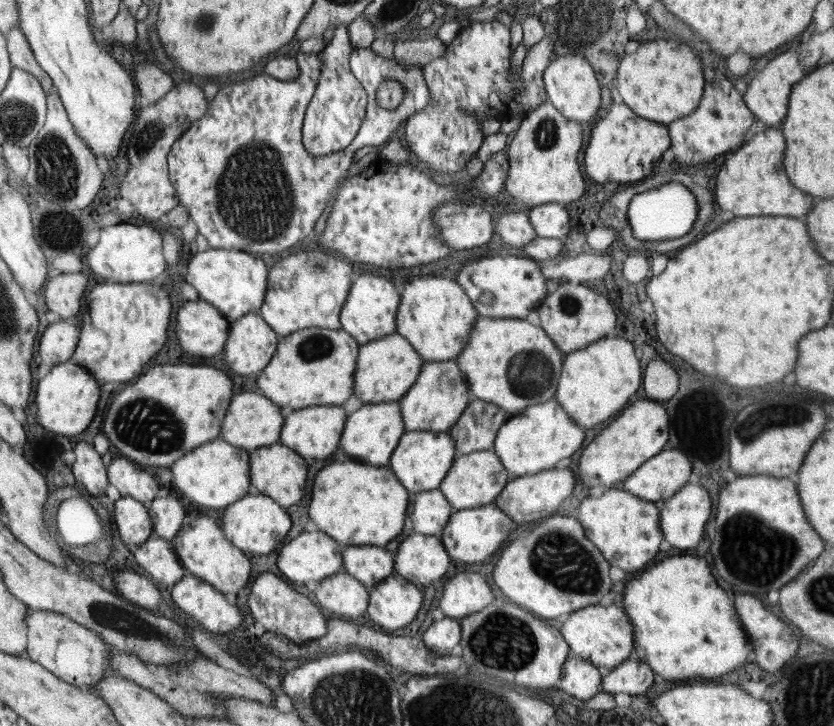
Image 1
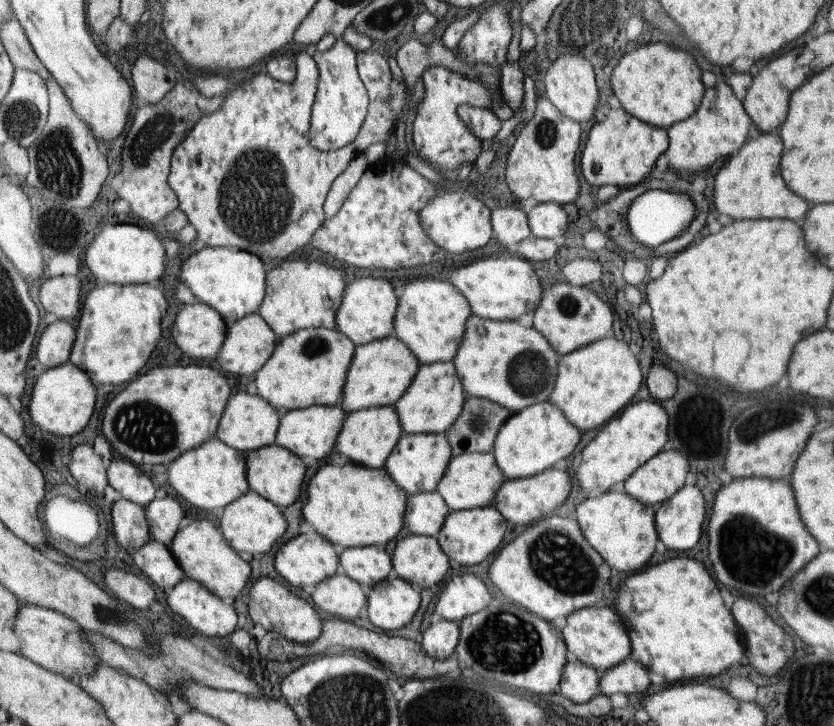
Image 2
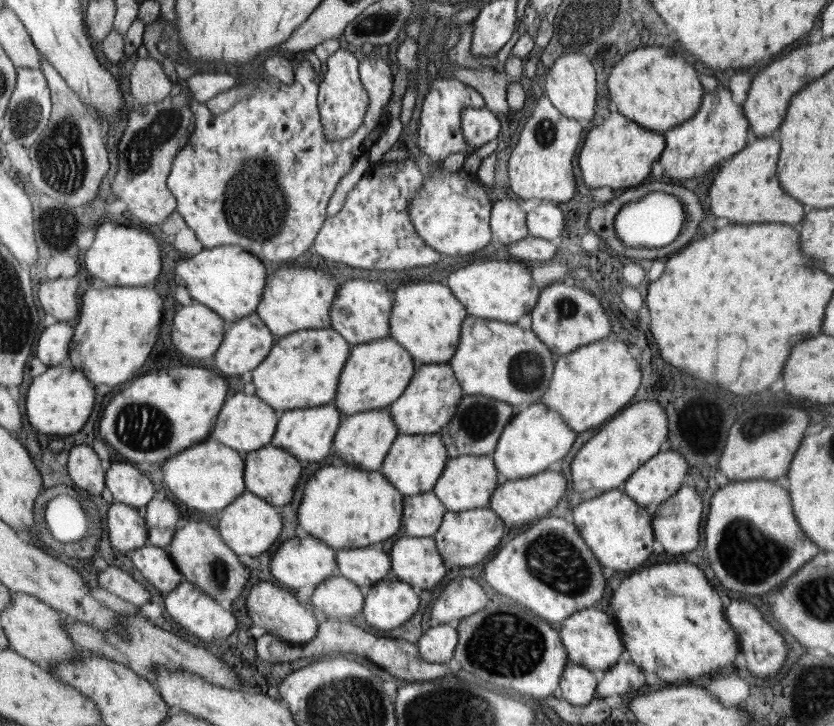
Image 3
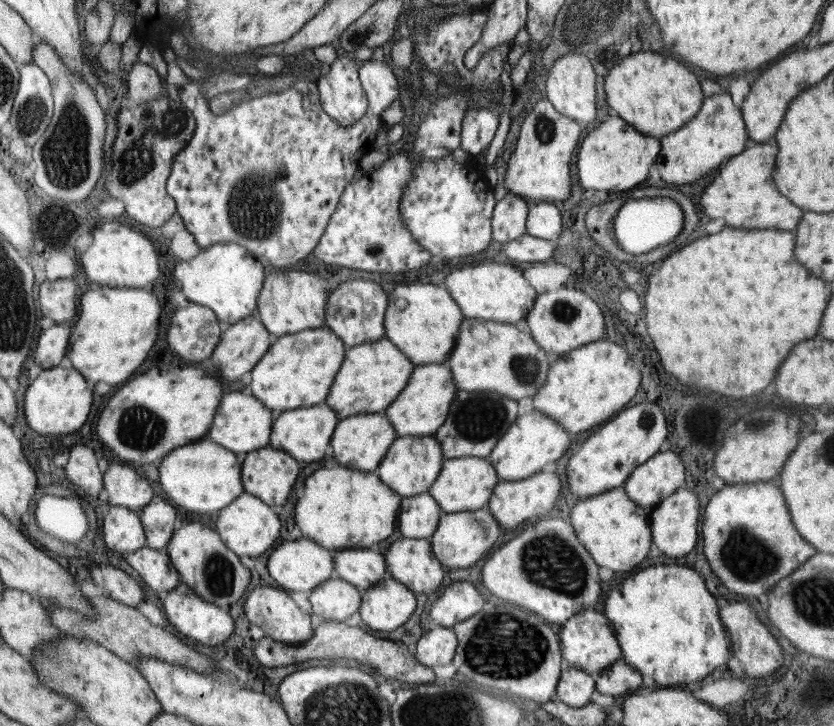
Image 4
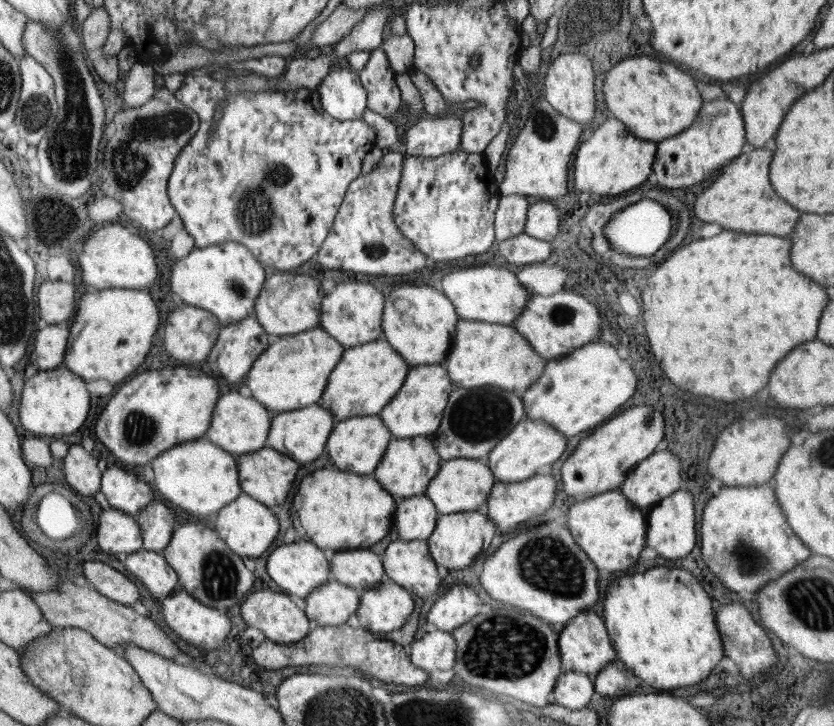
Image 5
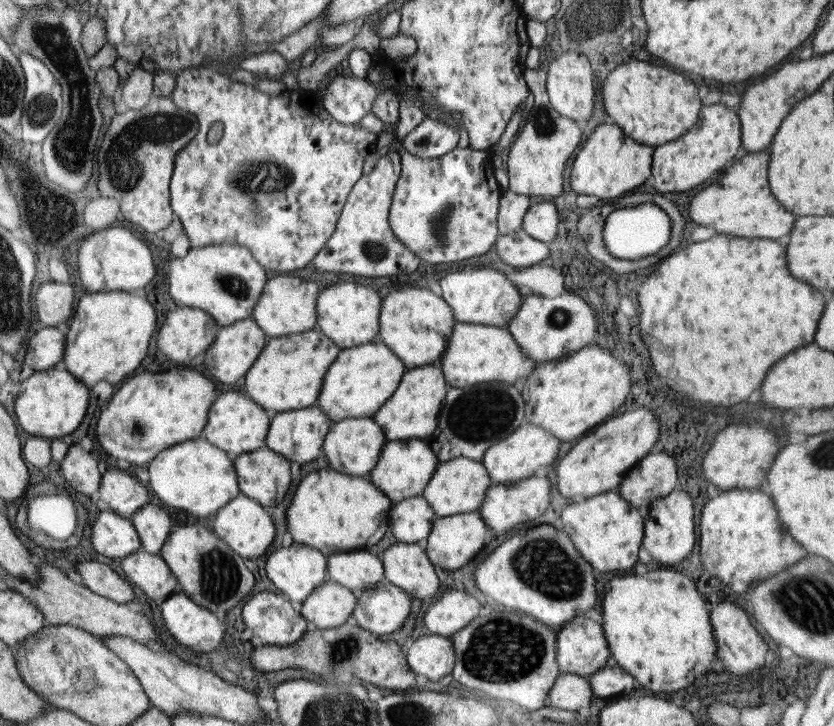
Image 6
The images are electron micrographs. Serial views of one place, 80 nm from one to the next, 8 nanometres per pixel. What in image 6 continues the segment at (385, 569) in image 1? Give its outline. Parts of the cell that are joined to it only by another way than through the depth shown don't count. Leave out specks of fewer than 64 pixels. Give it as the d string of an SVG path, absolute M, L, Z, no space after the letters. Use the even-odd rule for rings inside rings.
M367 550L346 551L327 558L328 579L360 594L385 578L380 558Z

